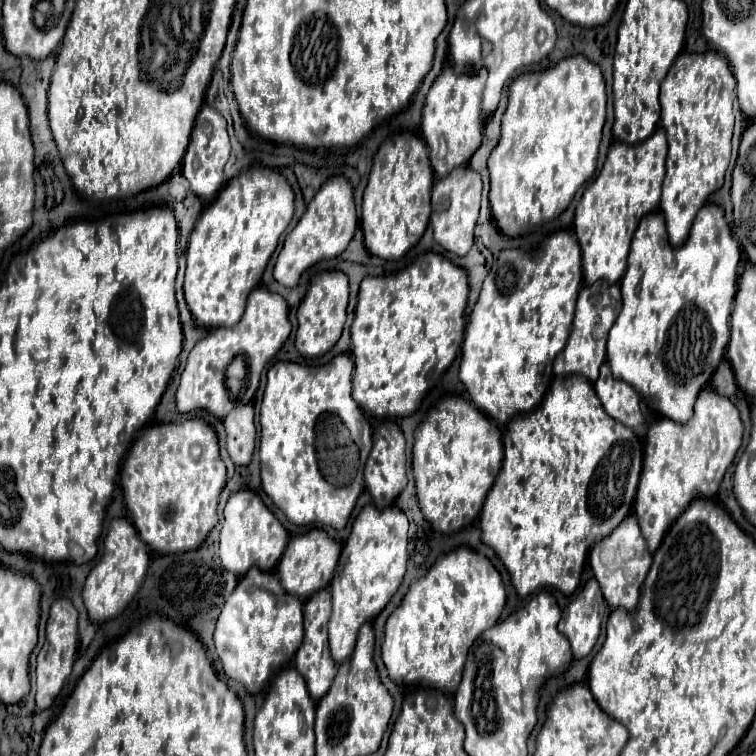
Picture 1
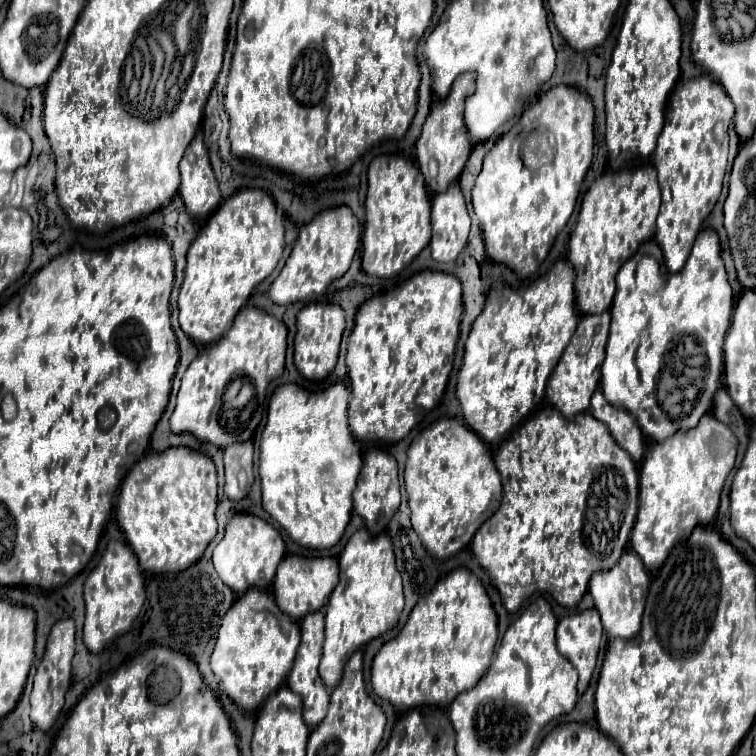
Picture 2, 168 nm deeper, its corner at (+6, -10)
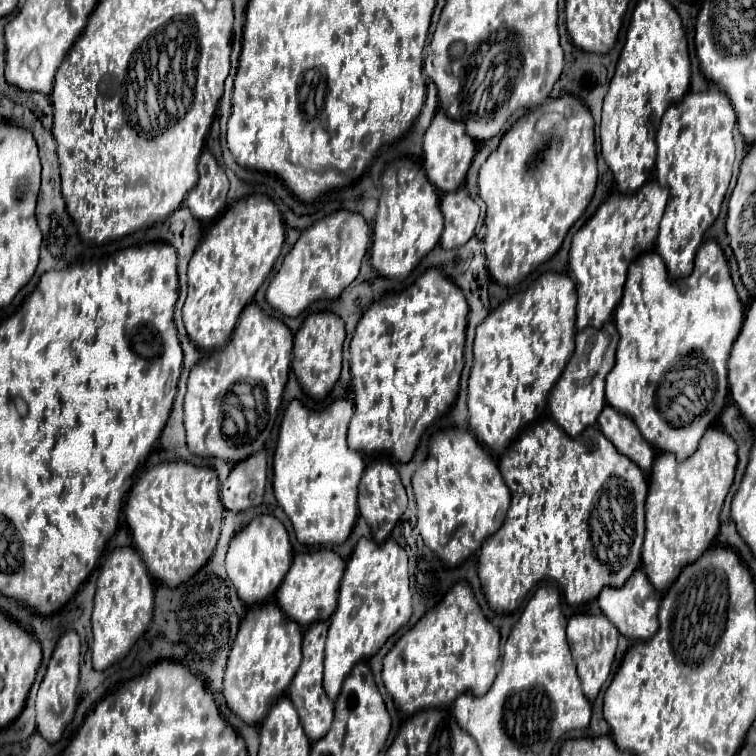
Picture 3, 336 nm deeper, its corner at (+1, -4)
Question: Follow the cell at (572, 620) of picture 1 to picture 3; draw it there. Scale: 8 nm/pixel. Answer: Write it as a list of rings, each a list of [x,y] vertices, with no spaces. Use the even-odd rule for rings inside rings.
[[[575,614],[569,618],[567,624],[567,642],[569,648],[573,652],[573,660],[577,666],[577,674],[579,680],[583,684],[583,694],[589,700],[595,700],[595,696],[599,694],[601,686],[605,684],[613,658],[615,658],[615,648],[617,648],[617,628],[609,622],[607,616],[599,614],[599,616],[591,616],[591,614]]]

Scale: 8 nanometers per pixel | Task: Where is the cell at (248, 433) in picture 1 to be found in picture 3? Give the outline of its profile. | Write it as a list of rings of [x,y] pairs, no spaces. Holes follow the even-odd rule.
[[[263,450],[237,462],[221,486],[221,502],[227,510],[241,512],[261,504],[267,484],[267,456]]]

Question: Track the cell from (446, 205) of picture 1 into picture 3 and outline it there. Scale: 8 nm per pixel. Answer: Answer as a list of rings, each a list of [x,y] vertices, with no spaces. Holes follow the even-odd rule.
[[[463,190],[449,192],[441,200],[441,212],[445,216],[445,228],[441,234],[441,246],[453,250],[463,246],[471,236],[479,220],[479,206]]]

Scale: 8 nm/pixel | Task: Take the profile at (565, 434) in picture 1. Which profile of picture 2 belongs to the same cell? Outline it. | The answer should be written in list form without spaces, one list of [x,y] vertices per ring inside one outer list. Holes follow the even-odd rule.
[[[544,408],[510,432],[494,462],[502,476],[504,500],[500,510],[476,532],[474,558],[490,574],[508,612],[516,612],[536,592],[550,592],[560,606],[574,608],[588,590],[592,574],[618,564],[628,546],[638,512],[638,470],[632,458],[590,412],[568,420],[552,408]]]

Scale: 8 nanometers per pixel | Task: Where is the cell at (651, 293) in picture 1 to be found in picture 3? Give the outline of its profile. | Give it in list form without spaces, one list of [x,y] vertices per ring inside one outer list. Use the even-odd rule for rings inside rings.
[[[705,240],[695,256],[695,268],[687,278],[671,280],[661,256],[651,250],[641,254],[627,274],[623,298],[615,308],[619,346],[615,366],[607,376],[607,404],[631,416],[641,436],[659,450],[687,458],[697,450],[705,428],[717,424],[727,404],[727,360],[743,324],[743,304],[731,280],[729,264],[715,240]]]

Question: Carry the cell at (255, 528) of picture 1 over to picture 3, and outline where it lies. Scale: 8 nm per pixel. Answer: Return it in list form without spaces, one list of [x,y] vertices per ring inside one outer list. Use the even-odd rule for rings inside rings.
[[[263,514],[253,518],[233,536],[227,550],[227,574],[235,584],[239,598],[243,598],[247,606],[255,606],[267,602],[277,592],[289,570],[291,558],[291,542],[285,526],[275,516]]]

